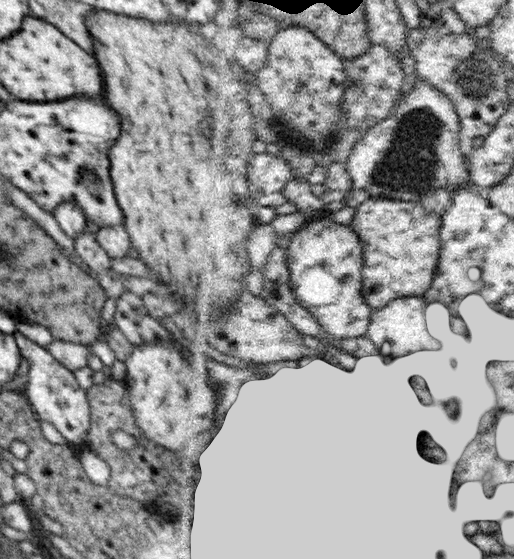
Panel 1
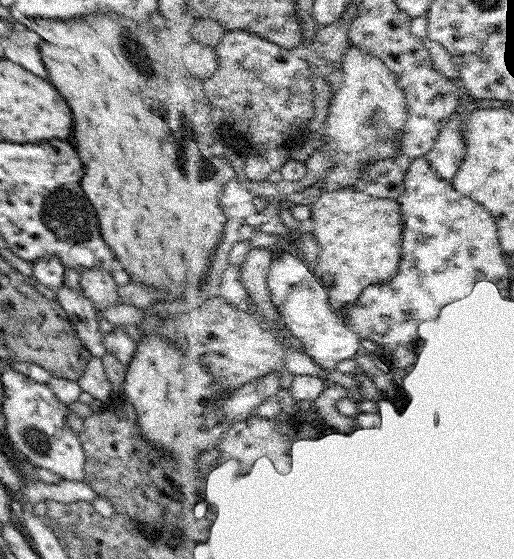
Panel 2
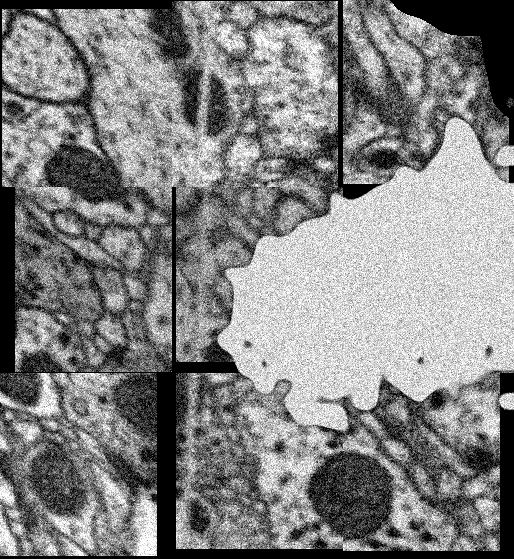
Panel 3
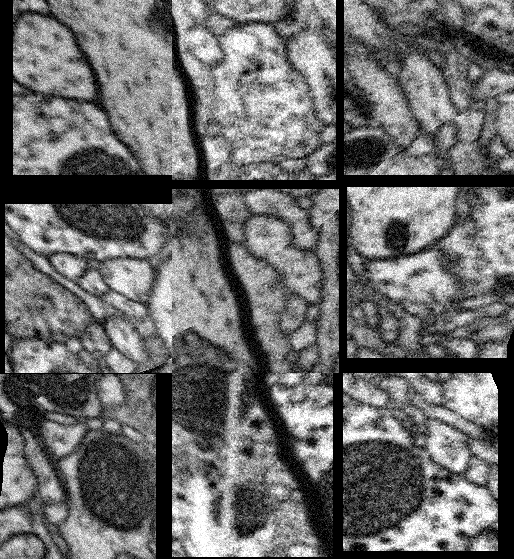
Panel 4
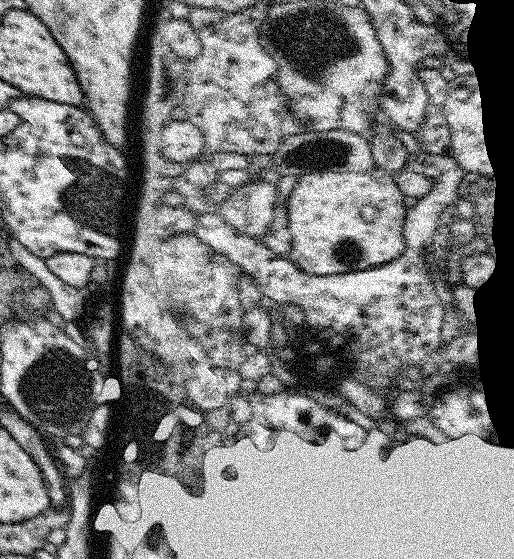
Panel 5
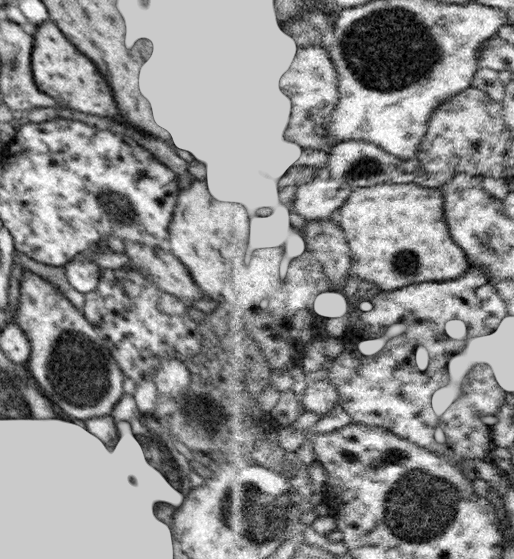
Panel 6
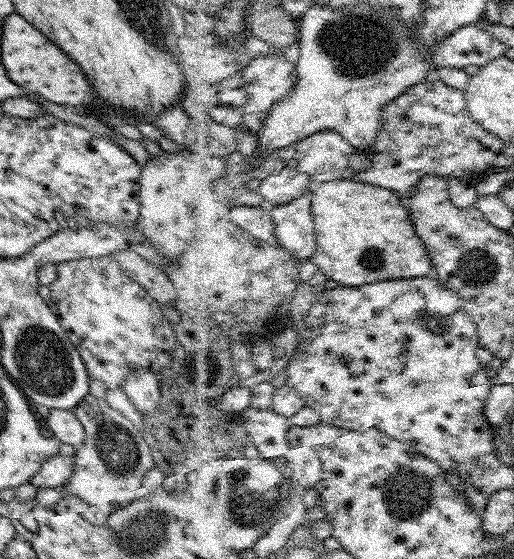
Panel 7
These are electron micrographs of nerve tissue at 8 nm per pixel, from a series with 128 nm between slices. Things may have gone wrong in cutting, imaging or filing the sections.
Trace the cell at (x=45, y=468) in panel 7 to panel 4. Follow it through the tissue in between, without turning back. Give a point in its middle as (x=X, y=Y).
(x=15, y=521)

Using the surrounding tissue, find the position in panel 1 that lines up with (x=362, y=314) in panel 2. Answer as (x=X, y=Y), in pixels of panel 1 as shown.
(x=393, y=323)

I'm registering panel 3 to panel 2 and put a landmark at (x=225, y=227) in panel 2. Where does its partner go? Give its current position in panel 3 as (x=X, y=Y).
(x=231, y=184)

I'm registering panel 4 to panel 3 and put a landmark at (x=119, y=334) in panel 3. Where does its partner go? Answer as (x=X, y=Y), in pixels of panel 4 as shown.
(x=129, y=365)

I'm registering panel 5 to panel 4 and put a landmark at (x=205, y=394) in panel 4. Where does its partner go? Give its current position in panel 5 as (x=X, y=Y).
(x=144, y=422)

